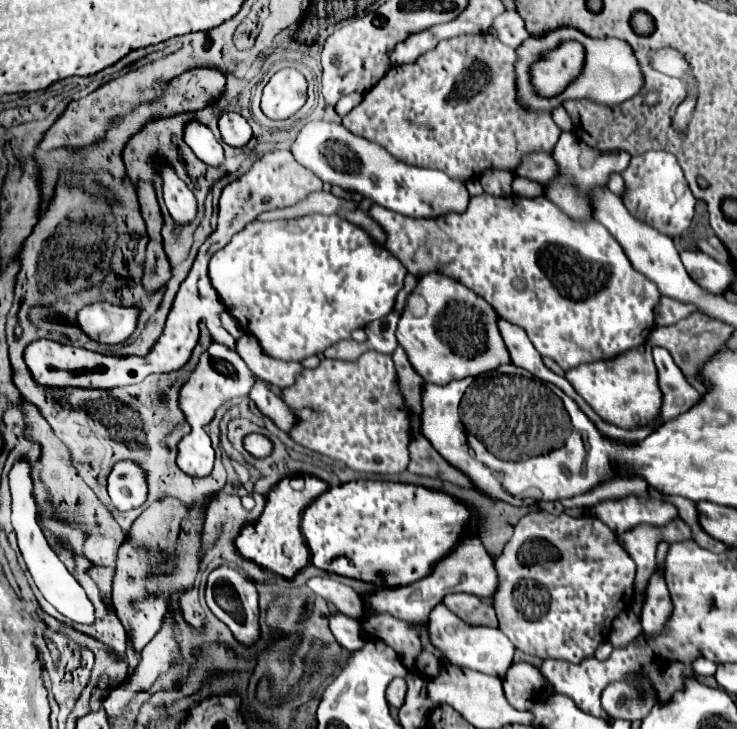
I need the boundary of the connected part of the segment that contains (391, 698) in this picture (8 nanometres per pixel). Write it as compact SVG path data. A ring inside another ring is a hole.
M394 678L388 688L386 688L386 700L390 706L400 708L404 704L404 696L406 696L406 682L404 678Z

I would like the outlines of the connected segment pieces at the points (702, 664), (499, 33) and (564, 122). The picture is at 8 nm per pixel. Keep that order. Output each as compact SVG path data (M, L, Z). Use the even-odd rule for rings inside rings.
M700 658L700 660L694 662L694 670L696 670L696 676L714 676L716 674L716 664Z
M510 10L510 12L504 12L500 14L494 24L490 26L490 34L496 36L502 44L510 46L510 48L518 48L522 46L522 42L530 36L524 28L524 22L522 18L518 16L516 10Z
M556 106L556 108L552 110L552 118L554 118L554 122L556 122L562 130L572 130L572 122L570 122L570 116L568 116L568 112L564 110L564 106Z

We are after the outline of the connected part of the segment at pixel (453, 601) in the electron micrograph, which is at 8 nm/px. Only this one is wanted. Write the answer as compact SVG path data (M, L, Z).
M448 594L444 598L444 604L464 622L468 624L482 624L482 626L498 626L494 608L490 604L484 604L478 596L472 594Z

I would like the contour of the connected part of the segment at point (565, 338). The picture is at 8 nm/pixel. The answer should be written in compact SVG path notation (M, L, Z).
M480 194L470 198L470 204L466 208L466 212L462 214L448 214L442 216L440 220L412 220L408 216L400 216L394 212L388 212L386 208L380 206L372 206L368 210L368 216L380 224L380 228L386 234L386 244L384 248L388 252L392 252L392 256L396 256L410 274L414 276L424 276L424 274L444 274L460 284L464 284L466 288L474 290L480 298L484 298L500 318L508 320L510 324L516 324L520 328L526 330L530 342L534 344L534 348L540 352L540 356L548 356L552 358L562 370L574 368L578 364L590 362L590 360L604 360L604 358L612 358L618 356L626 350L638 348L642 344L646 344L648 334L654 328L654 308L660 300L660 292L656 288L656 284L652 284L652 280L648 280L646 276L642 276L638 270L632 268L630 260L626 258L624 250L620 248L620 244L616 242L616 238L604 228L600 226L596 220L572 220L568 214L564 214L554 202L550 202L546 196L536 196L536 198L520 198L520 196L508 196L508 198L496 198L490 194Z

